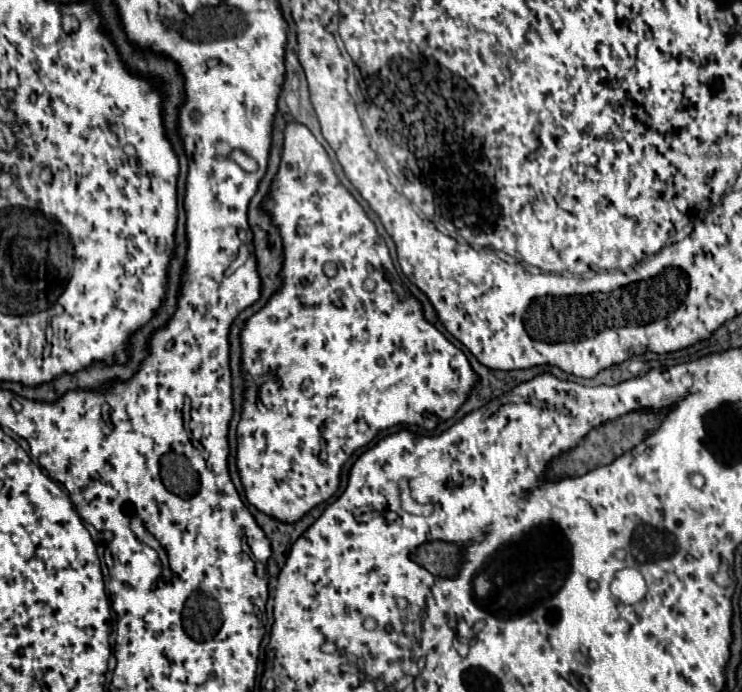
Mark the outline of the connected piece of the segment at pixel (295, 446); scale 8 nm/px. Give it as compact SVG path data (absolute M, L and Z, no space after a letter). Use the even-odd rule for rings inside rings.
M287 122L285 132L283 132L283 154L281 154L281 164L279 170L271 182L269 194L261 204L261 210L265 210L271 216L271 224L279 228L281 240L283 240L283 266L281 266L281 288L267 300L267 304L255 312L243 326L241 330L241 370L247 378L249 394L245 394L245 400L249 400L249 408L241 412L239 428L237 428L237 468L241 474L241 484L245 488L245 496L251 506L255 506L259 512L279 520L293 524L301 520L309 510L319 506L321 502L327 502L335 490L339 488L339 474L347 458L367 442L375 438L377 432L397 426L397 424L415 424L425 430L435 430L441 422L449 420L455 416L459 406L469 398L473 386L479 382L479 376L471 368L467 356L453 346L433 324L429 324L423 316L423 306L421 302L401 286L399 276L395 272L393 260L389 256L389 248L385 240L379 236L375 224L369 220L369 216L363 212L363 208L357 204L357 200L349 194L349 190L339 182L331 158L327 156L325 148L317 142L317 138L311 134L311 130L299 122ZM327 262L333 262L337 266L337 274L327 278L323 272L323 266ZM263 372L273 372L277 374L277 382L257 382L257 376Z

